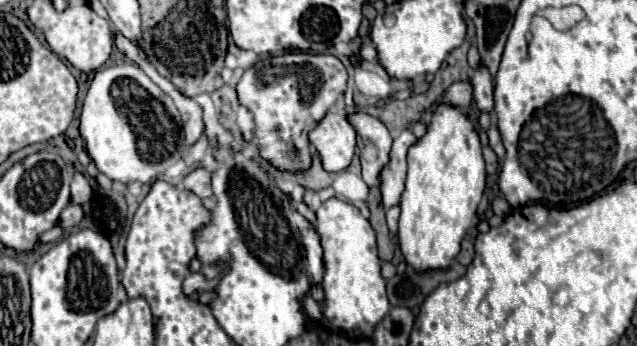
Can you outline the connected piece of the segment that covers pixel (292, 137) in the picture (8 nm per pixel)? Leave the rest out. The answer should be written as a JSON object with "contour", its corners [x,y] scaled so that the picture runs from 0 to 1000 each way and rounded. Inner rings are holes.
{"contour":[[[449,153],[405,176],[383,205],[370,246],[374,292],[399,332],[399,390],[408,454],[436,494],[468,500],[490,477],[484,384],[543,263],[543,194],[524,159]]]}

